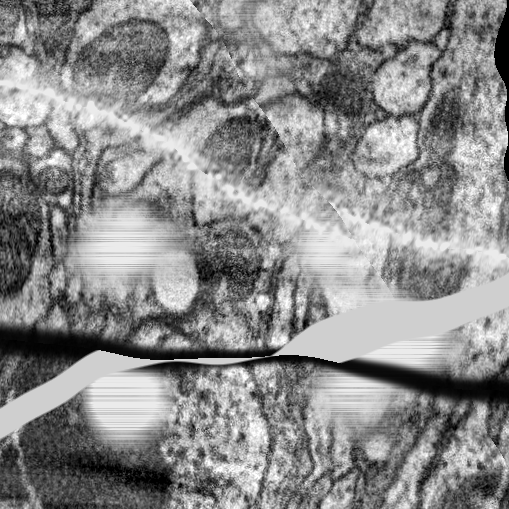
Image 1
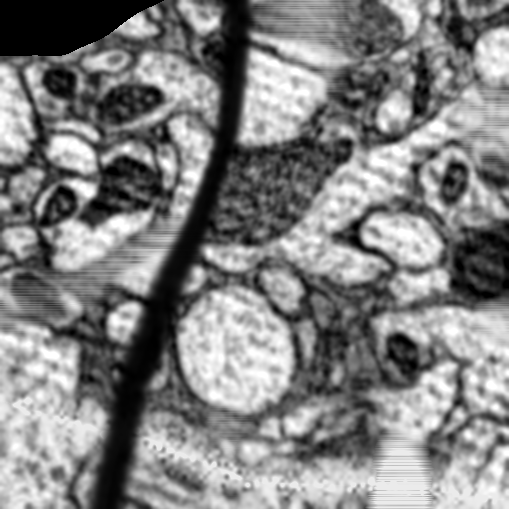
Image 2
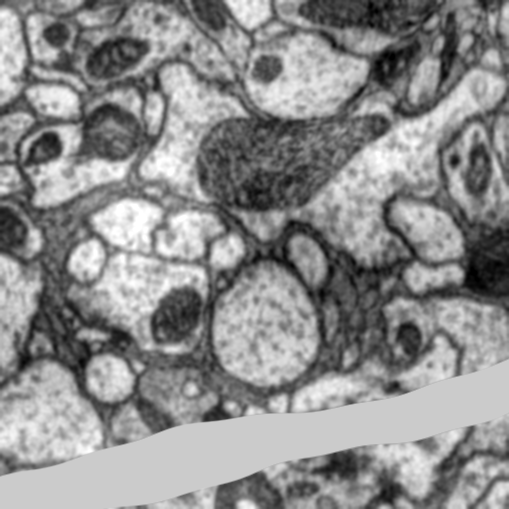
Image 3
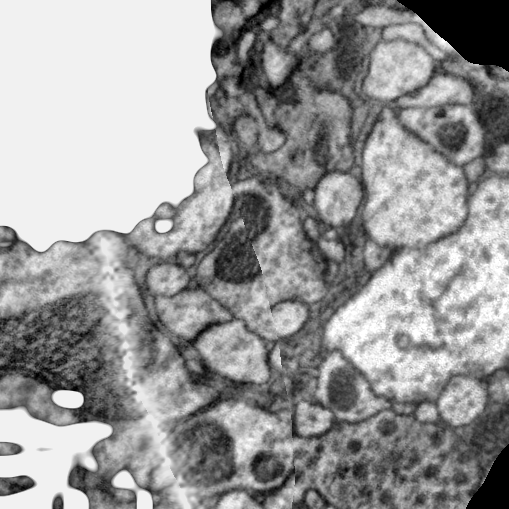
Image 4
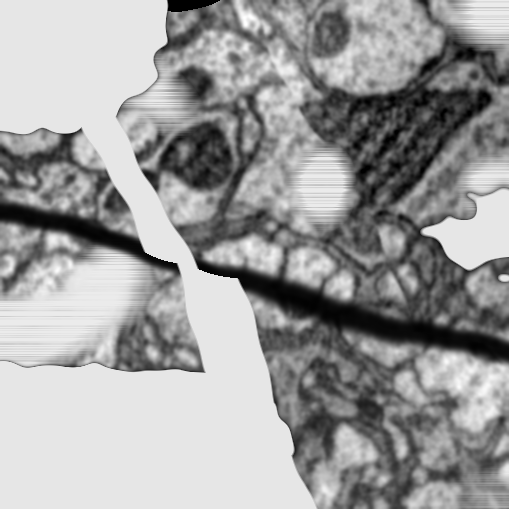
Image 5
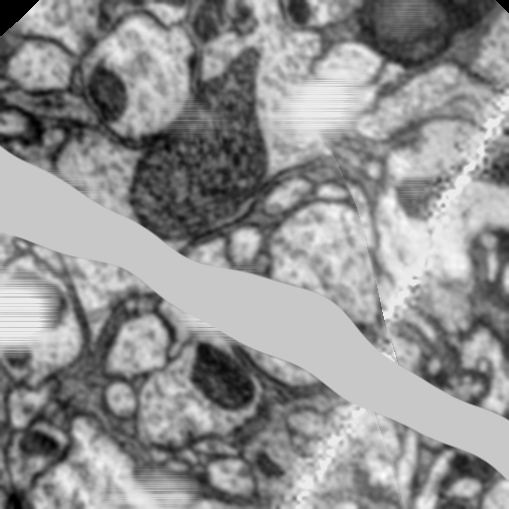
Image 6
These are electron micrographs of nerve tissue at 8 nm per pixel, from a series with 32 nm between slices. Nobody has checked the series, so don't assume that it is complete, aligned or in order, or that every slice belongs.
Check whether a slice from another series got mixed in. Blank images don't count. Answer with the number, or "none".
1

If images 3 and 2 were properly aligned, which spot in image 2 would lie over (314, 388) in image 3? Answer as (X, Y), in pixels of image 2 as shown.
(303, 406)

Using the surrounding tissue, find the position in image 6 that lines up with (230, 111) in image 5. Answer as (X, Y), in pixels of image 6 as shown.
(21, 258)

